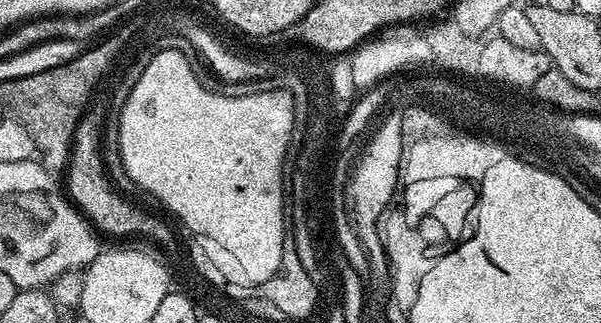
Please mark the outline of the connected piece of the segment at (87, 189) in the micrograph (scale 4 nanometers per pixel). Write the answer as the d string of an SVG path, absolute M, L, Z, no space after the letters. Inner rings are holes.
M103 94L99 103L88 105L83 111L75 129L75 138L71 142L71 159L67 162L65 194L76 210L91 223L100 235L112 234L115 238L152 238L155 242L167 242L171 238L171 230L159 218L154 218L147 210L134 206L118 189L113 188L106 164L102 160L103 134L105 125L103 117L111 106L111 98Z

